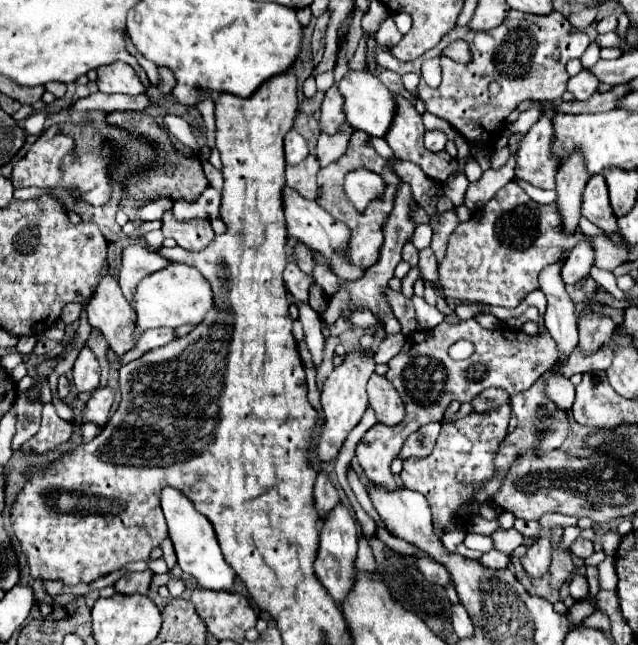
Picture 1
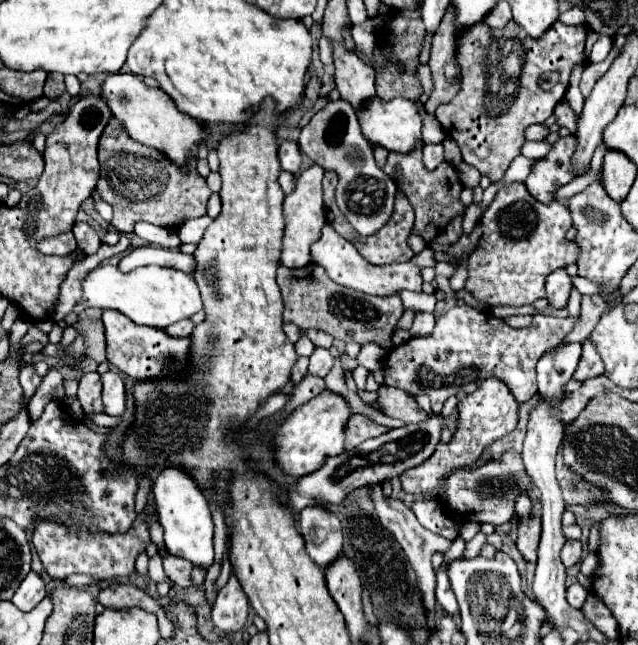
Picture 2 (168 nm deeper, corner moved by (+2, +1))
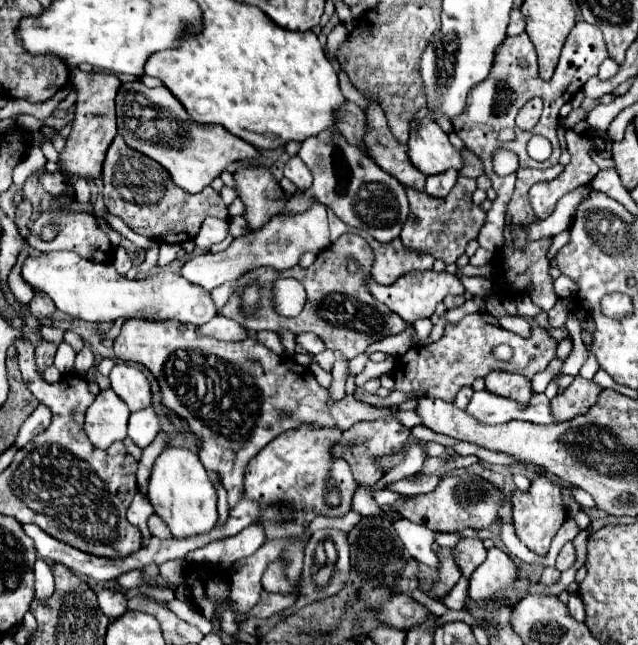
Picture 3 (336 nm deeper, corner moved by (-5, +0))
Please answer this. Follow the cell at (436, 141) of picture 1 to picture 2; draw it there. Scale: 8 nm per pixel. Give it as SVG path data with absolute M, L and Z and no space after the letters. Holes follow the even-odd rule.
M425 144L423 146L423 162L429 170L437 168L443 162L443 144Z

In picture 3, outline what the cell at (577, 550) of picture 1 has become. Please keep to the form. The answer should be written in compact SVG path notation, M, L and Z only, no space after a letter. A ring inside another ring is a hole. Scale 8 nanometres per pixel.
M568 542L562 547L562 551L560 551L560 555L558 555L558 559L556 559L556 569L562 573L562 571L566 571L568 567L572 567L574 565L574 545L572 542Z

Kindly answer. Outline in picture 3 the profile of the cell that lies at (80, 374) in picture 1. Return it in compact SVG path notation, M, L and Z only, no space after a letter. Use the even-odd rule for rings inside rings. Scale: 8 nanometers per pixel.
M100 391L96 401L86 409L84 431L96 449L108 449L108 445L126 439L130 409L112 391Z

